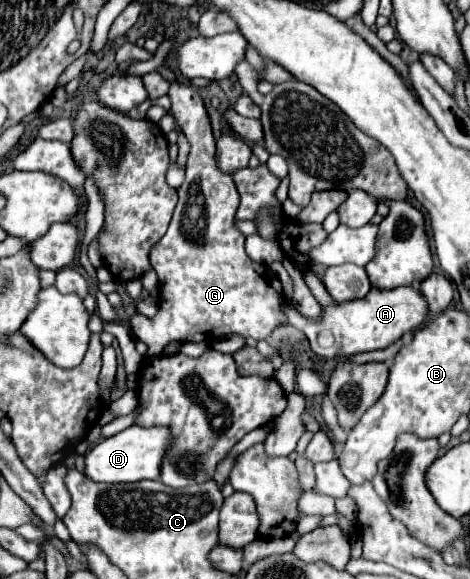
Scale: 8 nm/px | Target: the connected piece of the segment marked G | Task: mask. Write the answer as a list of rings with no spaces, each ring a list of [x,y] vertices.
[[[171,80],[167,96],[171,98],[169,112],[187,136],[191,152],[169,230],[149,254],[149,262],[159,276],[159,312],[145,322],[142,314],[132,316],[131,332],[147,344],[145,358],[159,356],[169,340],[207,342],[227,334],[265,340],[277,326],[285,324],[281,314],[283,286],[273,272],[257,272],[257,266],[245,254],[245,236],[235,226],[239,194],[231,176],[217,170],[215,138],[197,88]]]

